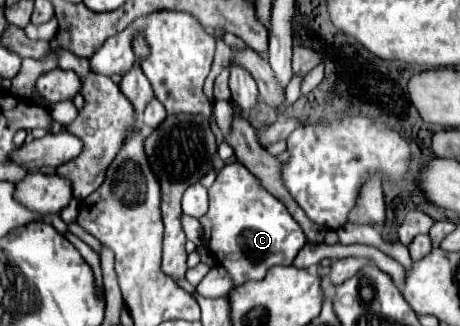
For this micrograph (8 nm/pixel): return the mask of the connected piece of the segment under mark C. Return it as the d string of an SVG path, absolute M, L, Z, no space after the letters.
M241 162L225 164L219 170L215 184L209 188L209 210L201 218L201 226L203 244L227 268L235 286L247 280L263 280L271 266L291 266L307 242L283 202L263 190L261 182Z

